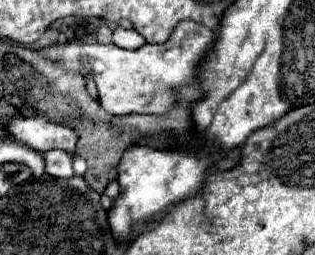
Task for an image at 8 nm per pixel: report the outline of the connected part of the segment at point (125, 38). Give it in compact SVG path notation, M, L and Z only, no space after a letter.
M118 27L114 31L114 45L122 47L122 49L140 49L144 43L146 41L138 31L126 31L122 27Z

